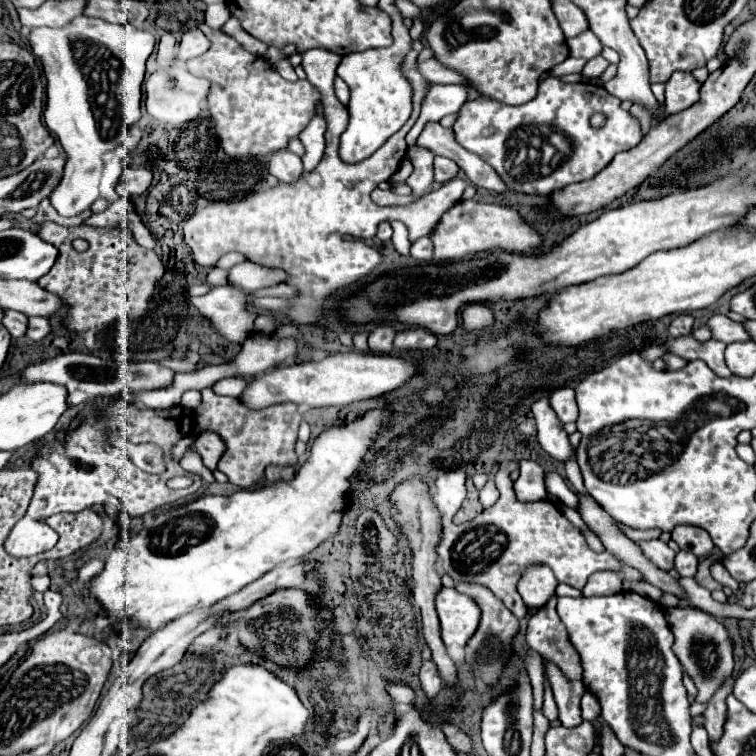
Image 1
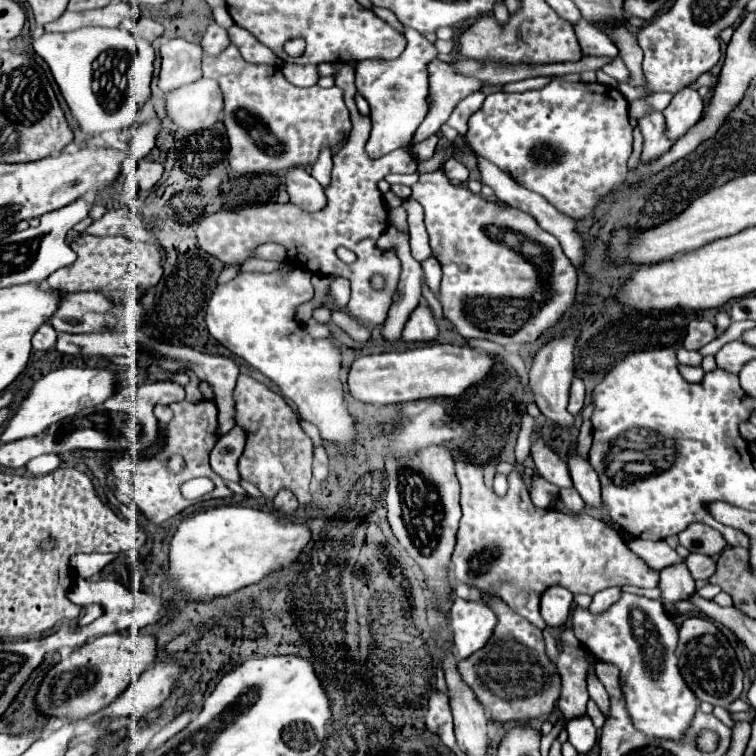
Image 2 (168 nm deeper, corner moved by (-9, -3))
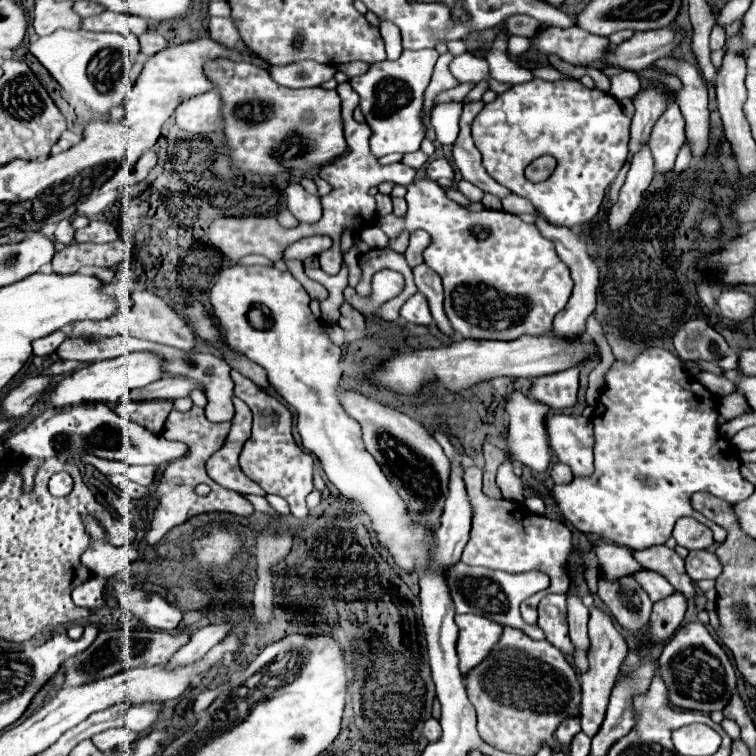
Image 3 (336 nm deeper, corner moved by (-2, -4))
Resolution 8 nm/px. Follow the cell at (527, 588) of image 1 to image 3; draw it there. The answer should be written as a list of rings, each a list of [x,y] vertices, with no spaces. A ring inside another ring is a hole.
[[[548,594],[538,604],[538,626],[544,630],[546,640],[560,648],[564,654],[572,654],[574,646],[568,638],[568,620],[566,620],[566,596]]]

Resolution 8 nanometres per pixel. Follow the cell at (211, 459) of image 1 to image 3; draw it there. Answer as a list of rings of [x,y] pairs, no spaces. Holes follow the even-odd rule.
[[[234,398],[234,406],[236,406],[236,414],[232,418],[228,438],[222,444],[222,448],[216,454],[212,454],[212,458],[206,462],[206,472],[216,484],[228,490],[234,490],[240,494],[264,496],[264,490],[256,482],[246,478],[238,466],[240,450],[250,436],[252,412],[240,398]]]

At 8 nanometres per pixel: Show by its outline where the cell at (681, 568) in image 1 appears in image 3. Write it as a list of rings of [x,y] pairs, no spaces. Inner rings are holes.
[[[698,550],[688,554],[686,572],[694,582],[698,582],[702,578],[716,578],[722,572],[722,568],[712,550]]]

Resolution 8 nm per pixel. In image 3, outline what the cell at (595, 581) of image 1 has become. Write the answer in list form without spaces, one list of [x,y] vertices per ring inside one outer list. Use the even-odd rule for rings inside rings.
[[[594,606],[590,610],[590,620],[588,620],[588,634],[590,634],[590,670],[586,674],[580,674],[580,686],[582,686],[582,704],[580,704],[580,724],[582,724],[582,732],[588,736],[594,736],[604,720],[606,714],[606,706],[608,706],[608,698],[614,686],[614,678],[616,672],[624,660],[624,656],[628,654],[628,644],[624,634],[614,626],[614,620],[610,618],[610,614],[598,606]]]

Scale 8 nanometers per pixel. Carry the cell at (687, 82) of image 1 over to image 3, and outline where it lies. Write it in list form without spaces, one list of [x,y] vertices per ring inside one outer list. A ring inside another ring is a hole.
[[[670,100],[664,114],[654,124],[648,140],[650,152],[656,162],[656,172],[668,172],[674,168],[676,154],[684,144],[684,140],[686,140],[686,132],[684,132],[682,112],[676,100]]]

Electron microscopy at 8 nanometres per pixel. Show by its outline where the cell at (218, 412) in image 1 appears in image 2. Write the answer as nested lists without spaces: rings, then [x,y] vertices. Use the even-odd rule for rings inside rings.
[[[239,375],[235,387],[235,409],[235,423],[247,433],[247,445],[239,459],[241,477],[255,483],[265,497],[271,495],[273,499],[281,489],[289,489],[295,493],[301,505],[307,505],[311,501],[311,439],[301,429],[299,419],[289,403],[253,377]]]

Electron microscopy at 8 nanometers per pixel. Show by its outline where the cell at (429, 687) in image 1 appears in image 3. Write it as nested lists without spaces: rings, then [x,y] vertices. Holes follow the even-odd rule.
[[[430,718],[430,720],[426,720],[424,722],[424,736],[428,738],[428,742],[434,742],[434,740],[438,740],[440,738],[440,720],[436,720],[436,718]]]

